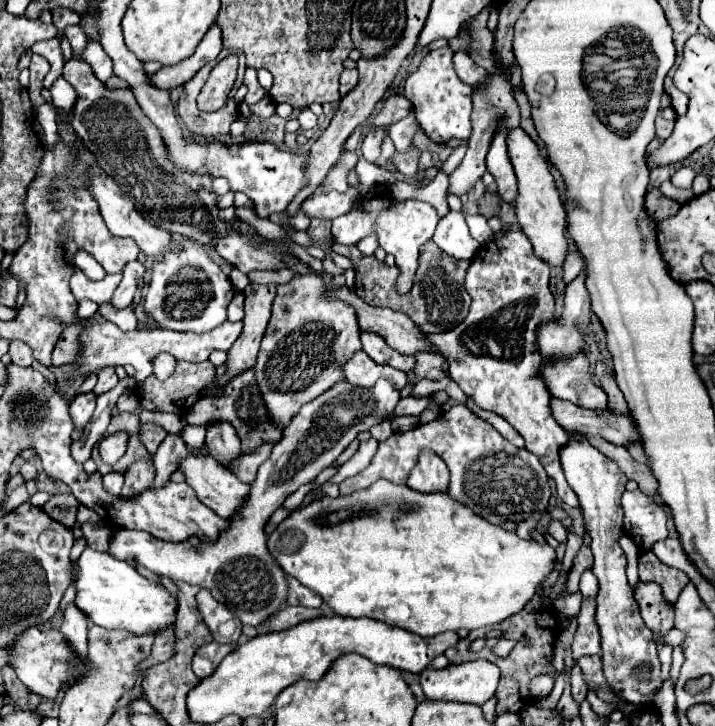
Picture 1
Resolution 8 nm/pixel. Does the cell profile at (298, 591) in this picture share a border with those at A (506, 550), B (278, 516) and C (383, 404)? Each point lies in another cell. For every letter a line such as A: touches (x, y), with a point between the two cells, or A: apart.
A: touches (307, 587)
B: apart
C: touches (287, 589)

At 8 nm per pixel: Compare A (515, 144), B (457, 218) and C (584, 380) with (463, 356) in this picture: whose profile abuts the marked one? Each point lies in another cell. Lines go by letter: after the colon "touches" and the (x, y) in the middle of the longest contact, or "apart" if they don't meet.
A: touches (533, 249)
B: touches (476, 253)
C: touches (545, 385)

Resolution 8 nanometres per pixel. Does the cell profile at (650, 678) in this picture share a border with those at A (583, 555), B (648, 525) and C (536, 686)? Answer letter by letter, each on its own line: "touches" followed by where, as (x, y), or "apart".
A: touches (592, 556)
B: touches (623, 512)
C: apart

